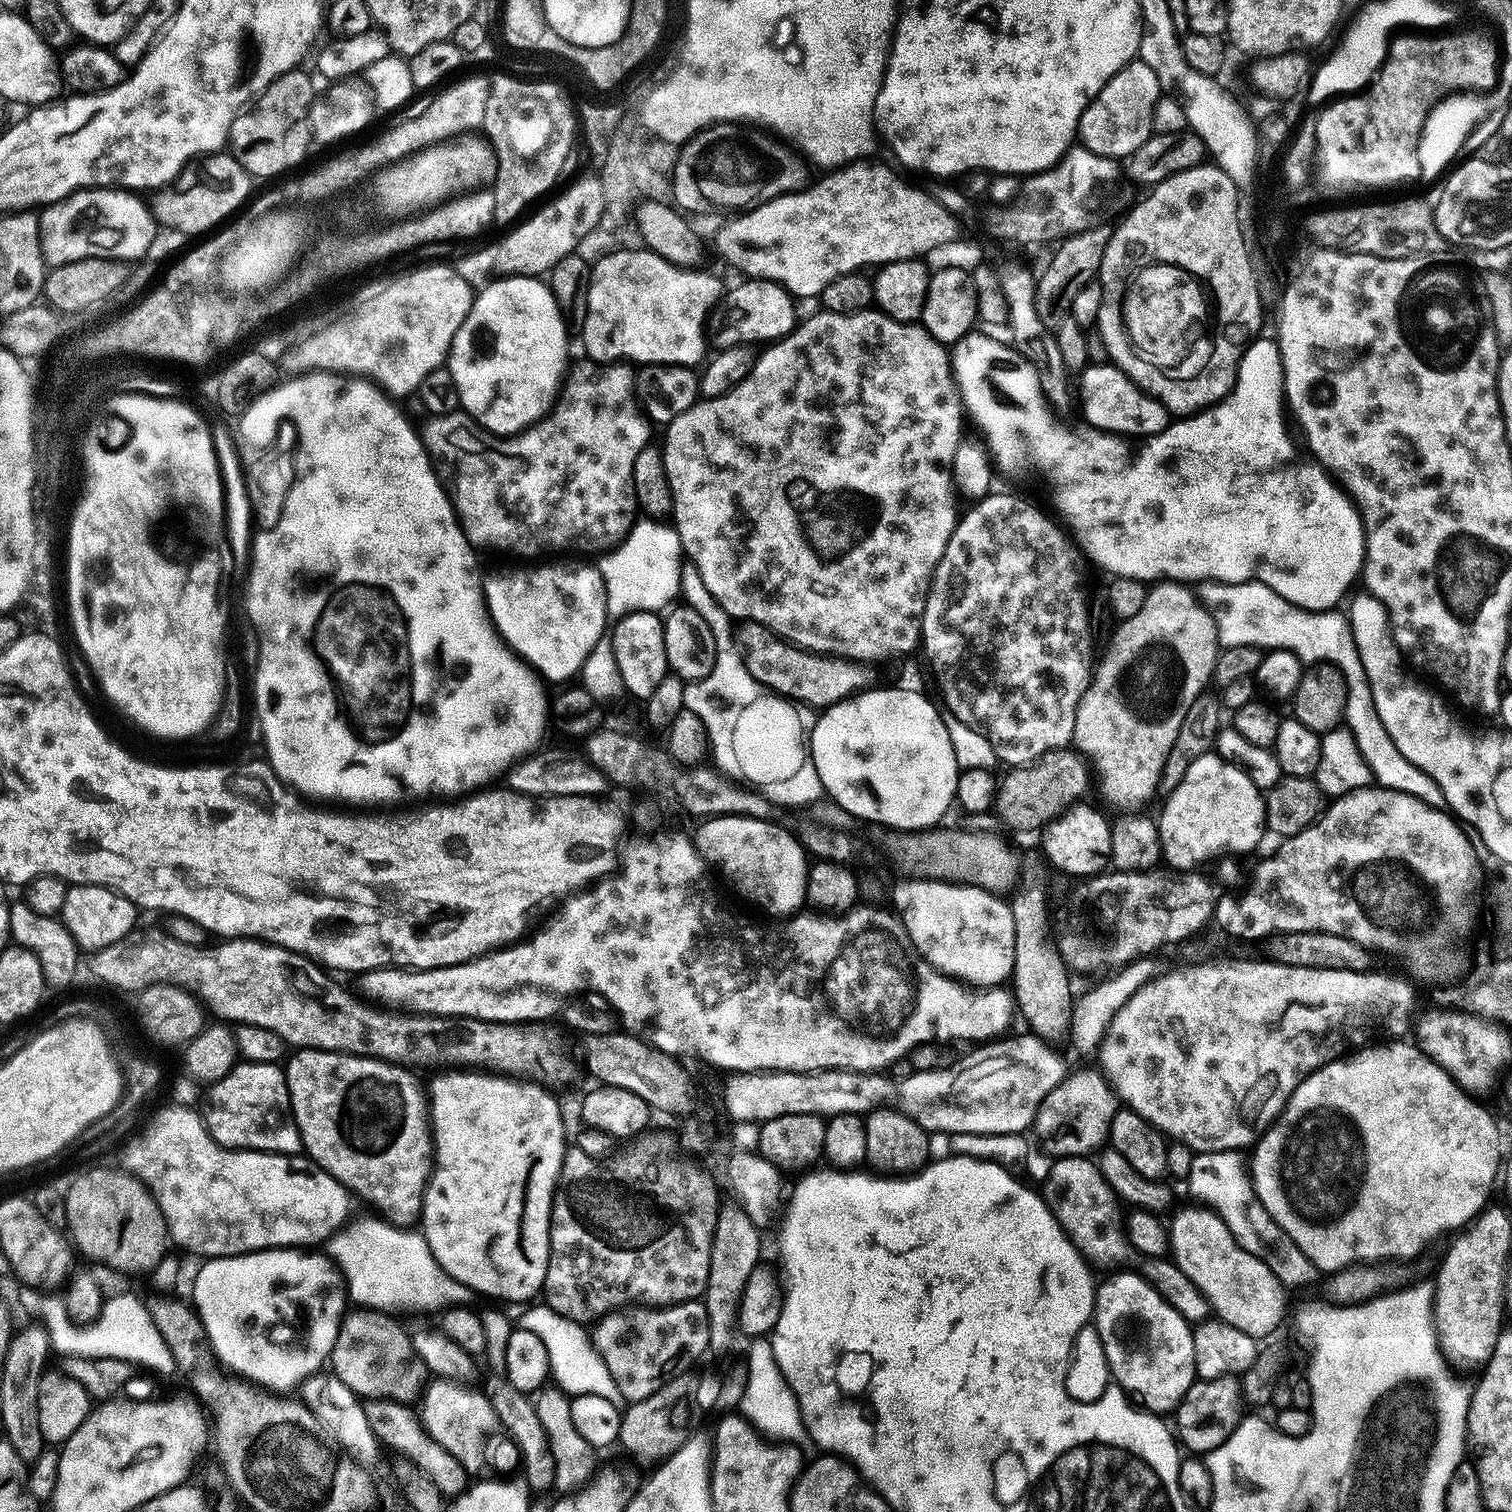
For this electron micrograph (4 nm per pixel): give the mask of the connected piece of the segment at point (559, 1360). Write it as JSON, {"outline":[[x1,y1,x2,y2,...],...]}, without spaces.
{"outline":[[535,1304,528,1306,533,1308,528,1308,521,1314,518,1324,519,1327,530,1330,530,1334,538,1334,538,1338,542,1338,542,1343,546,1345,546,1354,550,1358,550,1376,555,1387,572,1396,581,1396,587,1392,601,1394,602,1386,608,1380,608,1371,593,1348,591,1339,586,1335,585,1325,575,1324,570,1318,558,1314,555,1307,548,1305,547,1308,544,1304]]}

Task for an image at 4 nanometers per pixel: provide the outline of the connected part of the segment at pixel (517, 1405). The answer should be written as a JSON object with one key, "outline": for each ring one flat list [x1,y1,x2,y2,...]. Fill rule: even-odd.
{"outline":[[500,1374,489,1375,489,1380,482,1386,483,1393,487,1396,494,1414,498,1414,500,1424,504,1427,506,1435,516,1444,520,1457,520,1466,523,1479,529,1491,544,1494,554,1488,555,1464,550,1451,550,1442,546,1438,546,1430,542,1430,542,1421,538,1419,538,1410,530,1399,529,1393,514,1390,508,1380]]}

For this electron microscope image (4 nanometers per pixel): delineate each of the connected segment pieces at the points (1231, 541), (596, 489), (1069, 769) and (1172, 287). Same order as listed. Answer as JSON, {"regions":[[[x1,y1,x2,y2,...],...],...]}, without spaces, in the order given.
{"regions":[[[973,330,967,332,964,337,961,338,951,349,950,355,952,358,952,374,956,378,956,388,960,391,960,403,962,405,963,411,966,413,967,419,968,416,970,419,976,423,976,428,978,431,984,435,983,443,986,445,987,453,991,459,991,463,995,465,998,469,999,475,1000,472,1004,476,1020,476,1024,472,1024,467,1027,466,1028,460,1032,463,1032,468,1045,480,1046,483,1052,484,1052,504,1056,507,1055,515,1059,517,1061,521,1066,525,1067,531,1071,533,1074,537,1075,543,1078,545,1079,551,1083,553,1085,557,1088,556,1097,564,1100,568,1105,568,1106,571,1112,572,1113,577,1125,576,1126,578,1134,578,1135,580,1143,580,1145,582,1215,582,1217,584,1241,584,1247,580,1257,580,1262,582,1266,586,1270,586,1270,590,1274,590,1274,594,1278,594,1282,598,1286,598,1286,602,1290,602,1294,606,1299,608,1304,608,1308,612,1326,612,1337,607,1336,604,1344,595,1347,597,1349,595,1348,587,1352,583,1357,583,1358,577,1361,575,1362,569,1364,567,1364,523,1360,520,1360,512,1357,511,1356,505,1352,503,1348,498,1348,493,1340,487,1339,483,1329,473,1325,472,1319,464,1313,462,1311,459,1303,460,1302,457,1296,453,1296,448,1292,445,1292,440,1288,437,1288,430,1284,426,1284,412,1286,413,1286,395,1284,393,1284,363,1280,357,1280,345,1275,339,1269,338,1269,340,1264,340,1265,338,1257,338,1244,350,1244,356,1239,361,1238,370,1236,371,1236,386,1235,388,1229,391,1228,395,1224,397,1223,400,1213,404,1212,407,1204,409,1202,414,1197,414,1195,416,1189,416,1187,418,1176,418,1169,423,1167,428,1164,428,1158,434,1153,436,1145,436,1139,442,1133,442,1131,439,1125,438,1123,436,1116,435,1115,432,1104,432,1100,428,1094,428,1089,426,1087,423,1080,422,1080,425,1077,428,1071,428,1068,424,1063,424,1058,417,1055,416,1054,408,1052,404,1049,403,1049,400,1044,395,1043,387,1040,384,1040,374,1039,371,1032,364,1028,362,1020,353,1016,350,1011,343,1003,344,1000,340,995,340,992,336,987,336,986,333,980,332,984,330]],[[581,358,575,364,576,361,567,369,551,411,537,420,531,428,525,428,515,436,505,437,495,436,484,428,481,432,476,432,476,428,472,428,472,432,464,432,464,436,468,436,472,444,452,444,452,456,456,456,456,464,460,464,460,496,452,500,460,500,460,508,456,516,473,548,477,550,489,548,492,552,505,552,508,556,536,556,539,552,568,552,571,548,577,548,580,552,603,554,618,547,627,538,632,525,636,523,638,509,634,494,634,458,638,458,642,449,649,447,648,435,653,428,636,394,636,372,628,369,631,367,624,362,599,364,597,361]],[[1055,748,1046,754,1042,754,1037,760,1033,760,1030,764,1013,767,998,784,996,793,996,802,994,812,999,817,999,823,1005,828,1013,828,1016,832,1032,832,1043,829,1044,825,1048,824,1053,817,1064,811,1066,806,1074,804,1081,799,1080,796,1087,790,1088,784,1090,788,1090,770,1079,755,1071,754,1063,748]],[[1150,264,1139,269,1124,295,1124,323,1132,344,1143,356,1150,352,1162,364,1178,362,1207,322,1203,285,1176,264]]]}

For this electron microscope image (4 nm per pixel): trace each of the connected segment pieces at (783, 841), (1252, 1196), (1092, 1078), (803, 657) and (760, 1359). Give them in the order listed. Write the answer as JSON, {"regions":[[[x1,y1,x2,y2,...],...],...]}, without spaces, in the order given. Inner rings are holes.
{"regions":[[[709,815,699,822,700,829,694,835,696,850,704,863,716,868,732,883,732,888,740,896,753,900,760,908,765,908,776,918,788,918,801,911,806,904,806,886,808,885,808,869,810,856,805,845,792,837,780,824,771,824,771,819,745,815]],[[1239,1151,1195,1153,1186,1181,1186,1187,1192,1191,1192,1196,1196,1199,1193,1201,1218,1213,1230,1230,1230,1234,1238,1242,1238,1246,1254,1254,1254,1258,1264,1260,1268,1269,1284,1285,1304,1284,1307,1280,1317,1279,1316,1268,1306,1258,1306,1254,1302,1254,1302,1250,1298,1250,1290,1234,1286,1234,1286,1230,1282,1230,1282,1226,1278,1226,1278,1222,1274,1222,1274,1218,1266,1214,1252,1185,1245,1157,1243,1160,1240,1156,1243,1155]],[[1092,1068,1069,1071,1061,1084,1054,1086,1054,1090,1050,1090,1050,1094,1046,1094,1038,1106,1034,1133,1041,1140,1044,1152,1052,1158,1091,1157,1105,1147,1112,1119,1118,1110,1118,1101,1115,1092,1104,1079,1103,1072]],[[753,620,737,623,734,635,746,670,762,686,797,705,809,704,810,707,816,708,815,710,823,710,869,687,868,672,864,669,867,667,847,658,817,654,809,652,806,648,798,648]],[[756,1338,750,1344,752,1345,749,1346,748,1357,746,1357,748,1366,746,1390,740,1399,739,1411,744,1419,769,1441,795,1445,801,1450,811,1449,812,1440,804,1428,798,1402,794,1398,782,1370,778,1370,771,1339]]]}

